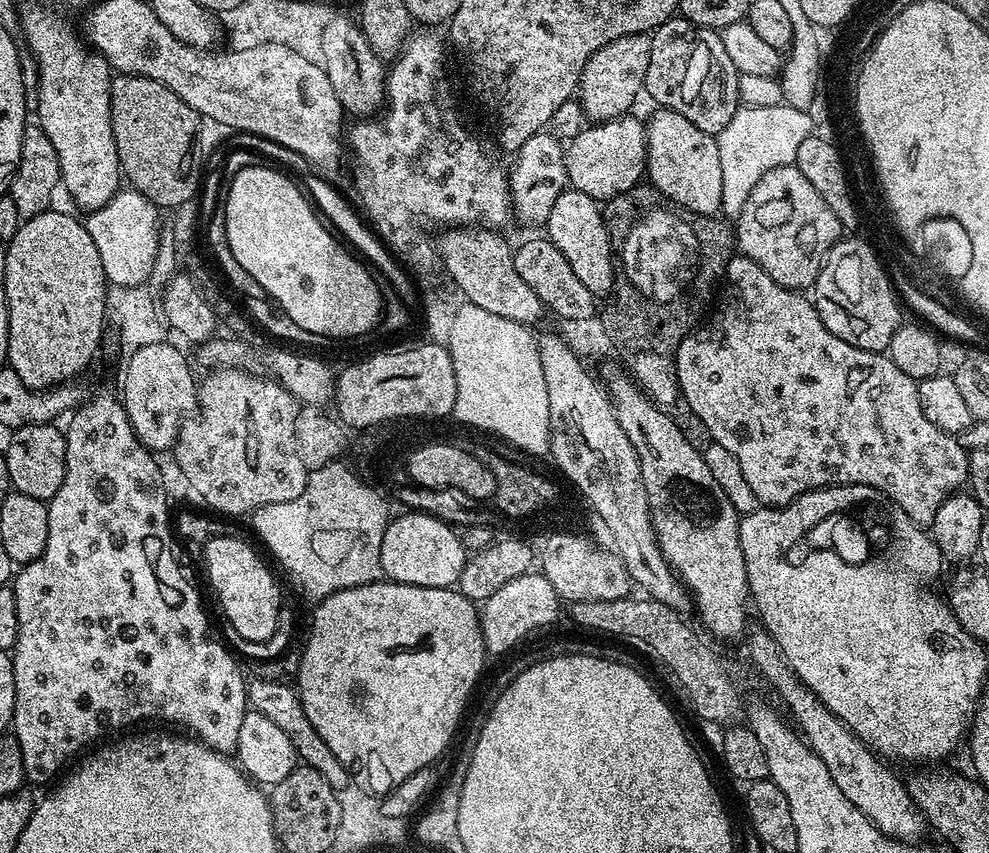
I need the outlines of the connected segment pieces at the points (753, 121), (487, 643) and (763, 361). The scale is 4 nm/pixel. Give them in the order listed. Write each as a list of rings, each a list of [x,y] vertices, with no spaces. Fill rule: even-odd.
[[[787,103],[778,106],[737,107],[734,118],[716,136],[718,158],[722,161],[722,206],[720,212],[725,217],[735,218],[740,215],[750,190],[758,186],[758,178],[766,170],[774,170],[783,164],[795,164],[798,146],[813,135],[812,120],[809,113],[794,109]]]
[[[529,570],[518,578],[510,578],[510,582],[506,582],[506,586],[501,586],[495,594],[490,594],[490,598],[483,601],[479,609],[485,653],[492,657],[510,651],[535,628],[544,628],[547,624],[554,623],[560,612],[562,616],[560,595],[556,593],[554,586],[550,586],[543,572]]]
[[[741,254],[733,255],[732,258],[734,263],[729,269],[728,276],[733,286],[728,287],[726,298],[723,299],[715,320],[712,320],[707,328],[690,332],[676,351],[675,381],[679,395],[684,395],[684,400],[688,403],[688,412],[706,426],[715,443],[726,446],[726,450],[730,450],[730,454],[738,458],[738,466],[742,466],[742,475],[746,478],[750,490],[754,490],[756,499],[761,505],[783,506],[803,492],[812,492],[816,488],[831,488],[834,484],[865,484],[870,490],[877,488],[878,491],[885,492],[892,504],[902,506],[902,510],[910,514],[913,524],[931,525],[934,514],[938,506],[942,506],[944,499],[961,491],[968,484],[969,453],[964,451],[964,447],[956,441],[953,433],[938,430],[938,426],[934,426],[934,422],[926,418],[922,410],[917,381],[902,374],[902,370],[898,370],[898,366],[894,366],[892,359],[884,352],[858,350],[858,346],[850,346],[850,342],[842,342],[842,338],[830,334],[830,330],[826,330],[818,314],[815,303],[809,297],[807,300],[804,297],[807,295],[801,294],[797,289],[774,282],[774,278],[770,278],[770,274],[766,274],[766,270],[758,266],[758,262]]]

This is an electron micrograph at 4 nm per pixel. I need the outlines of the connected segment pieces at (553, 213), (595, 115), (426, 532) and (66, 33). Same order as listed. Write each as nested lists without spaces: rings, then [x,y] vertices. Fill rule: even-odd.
[[[569,187],[558,199],[550,210],[550,218],[546,225],[547,239],[562,250],[566,262],[570,262],[574,274],[586,285],[586,290],[593,294],[603,291],[609,282],[608,245],[612,237],[608,235],[604,225],[604,213],[601,205],[590,194],[582,194],[578,189]]]
[[[647,33],[624,35],[595,51],[587,60],[580,75],[578,99],[589,121],[613,120],[633,109],[632,104],[643,91],[651,45],[651,37]]]
[[[404,510],[400,517],[389,519],[386,534],[382,534],[382,573],[387,579],[410,586],[450,588],[459,585],[464,569],[466,549],[461,533],[453,525],[425,512]]]
[[[32,4],[28,9],[19,13],[20,26],[19,31],[24,32],[24,40],[28,43],[28,48],[32,51],[34,61],[34,67],[36,69],[36,86],[34,89],[34,116],[38,121],[42,130],[46,130],[46,138],[50,138],[50,143],[54,145],[54,150],[58,153],[58,166],[60,167],[60,184],[66,191],[72,195],[72,200],[78,207],[84,208],[85,213],[98,210],[106,204],[106,202],[113,199],[116,193],[121,191],[122,188],[122,173],[120,171],[120,159],[118,158],[118,150],[116,149],[116,143],[114,142],[114,134],[112,133],[112,111],[110,110],[110,90],[112,89],[112,78],[114,75],[114,69],[109,66],[108,63],[100,57],[99,52],[93,50],[70,25],[64,24],[64,20],[55,12],[52,8],[47,8],[44,4]]]

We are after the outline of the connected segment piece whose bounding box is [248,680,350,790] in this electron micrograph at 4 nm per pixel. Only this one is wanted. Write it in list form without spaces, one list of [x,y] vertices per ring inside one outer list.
[[[276,680],[251,681],[248,684],[248,702],[251,711],[266,714],[266,718],[270,718],[270,722],[276,723],[286,733],[286,738],[290,738],[290,742],[294,742],[297,757],[307,767],[318,770],[332,788],[343,790],[347,784],[350,784],[347,770],[342,766],[342,762],[338,762],[338,758],[334,758],[334,750],[330,750],[330,746],[326,746],[326,742],[322,742],[322,734],[318,734],[318,730],[314,730],[314,726],[310,726],[310,718],[306,718],[306,710],[302,710],[300,693],[291,683],[279,684]]]

